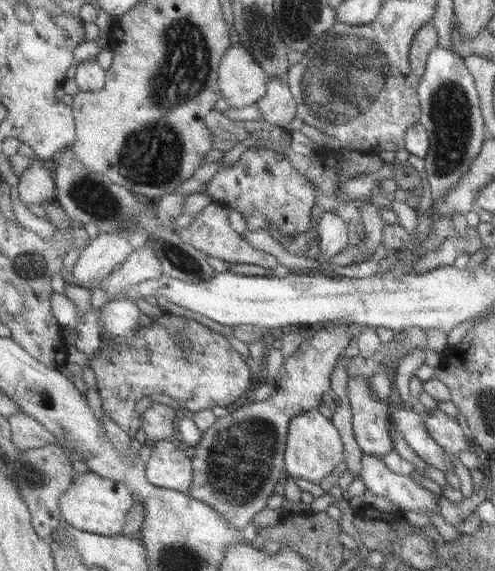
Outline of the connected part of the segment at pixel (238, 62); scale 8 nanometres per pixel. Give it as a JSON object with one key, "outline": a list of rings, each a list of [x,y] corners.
{"outline":[[[233,45],[220,62],[219,86],[222,98],[232,108],[248,107],[266,95],[269,75],[248,48]]]}

